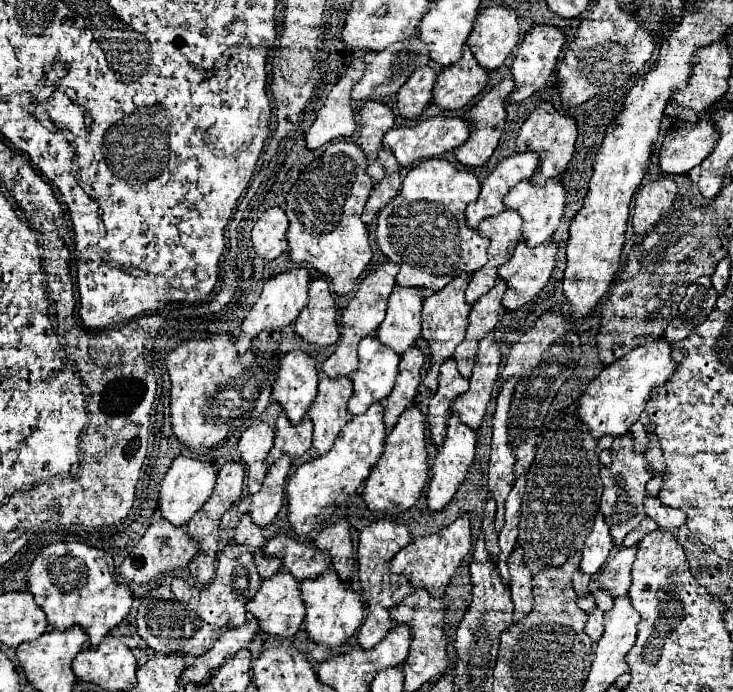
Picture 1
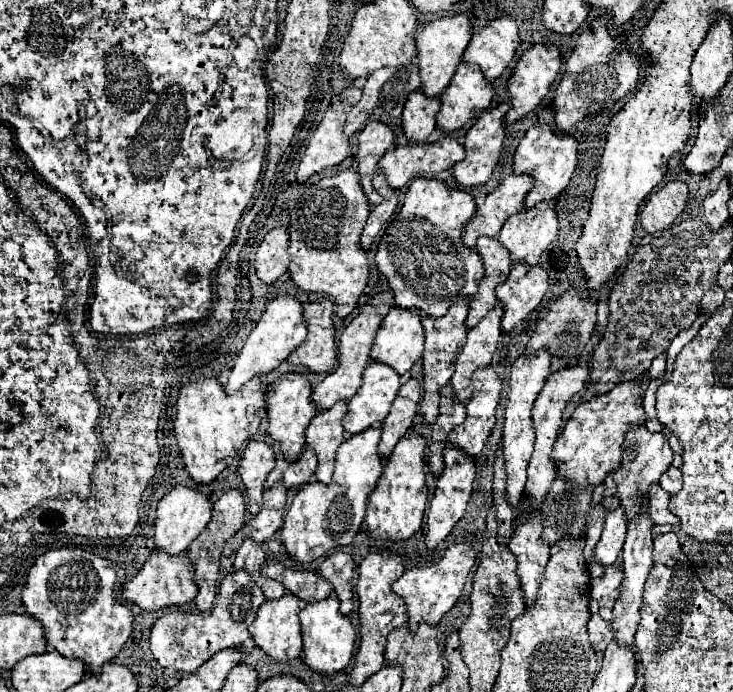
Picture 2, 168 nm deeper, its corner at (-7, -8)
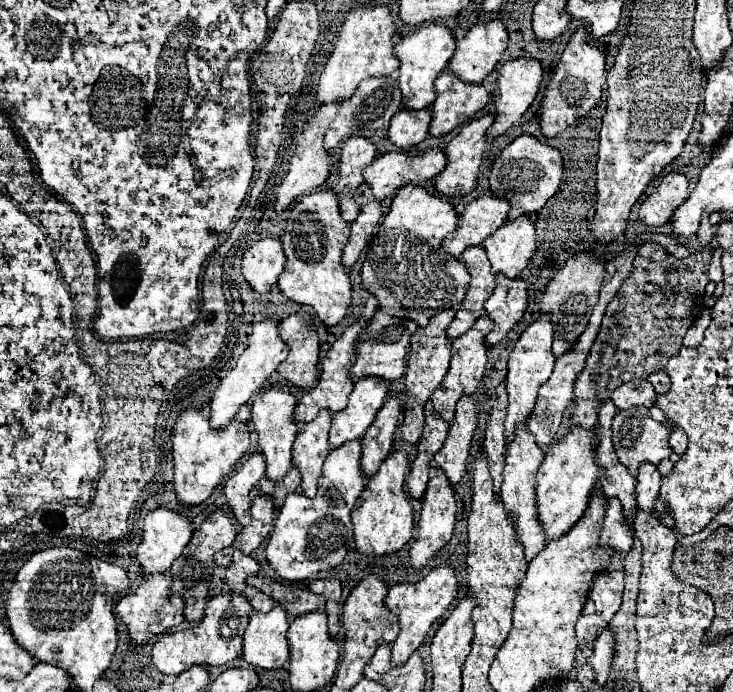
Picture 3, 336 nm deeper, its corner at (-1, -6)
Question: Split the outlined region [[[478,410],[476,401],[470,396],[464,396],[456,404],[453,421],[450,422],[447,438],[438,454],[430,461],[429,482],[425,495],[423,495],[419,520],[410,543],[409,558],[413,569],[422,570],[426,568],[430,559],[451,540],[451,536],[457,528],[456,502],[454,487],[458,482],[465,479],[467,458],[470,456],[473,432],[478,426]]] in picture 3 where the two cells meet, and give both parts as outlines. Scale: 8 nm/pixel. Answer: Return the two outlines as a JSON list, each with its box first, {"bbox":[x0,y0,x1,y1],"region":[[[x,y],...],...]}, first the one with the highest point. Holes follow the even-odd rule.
[{"bbox":[430,395,478,487],"region":[[[472,395],[459,399],[444,446],[430,461],[431,468],[445,472],[451,487],[455,487],[467,476],[465,466],[470,456],[469,450],[477,422],[478,410]]]},{"bbox":[409,468,457,570],"region":[[[431,468],[429,477],[425,495],[422,498],[423,508],[421,508],[421,514],[419,515],[415,534],[413,534],[413,541],[411,541],[409,549],[409,558],[413,569],[416,570],[426,568],[430,559],[449,543],[451,536],[457,528],[454,487],[451,487],[447,475],[441,469]]]}]

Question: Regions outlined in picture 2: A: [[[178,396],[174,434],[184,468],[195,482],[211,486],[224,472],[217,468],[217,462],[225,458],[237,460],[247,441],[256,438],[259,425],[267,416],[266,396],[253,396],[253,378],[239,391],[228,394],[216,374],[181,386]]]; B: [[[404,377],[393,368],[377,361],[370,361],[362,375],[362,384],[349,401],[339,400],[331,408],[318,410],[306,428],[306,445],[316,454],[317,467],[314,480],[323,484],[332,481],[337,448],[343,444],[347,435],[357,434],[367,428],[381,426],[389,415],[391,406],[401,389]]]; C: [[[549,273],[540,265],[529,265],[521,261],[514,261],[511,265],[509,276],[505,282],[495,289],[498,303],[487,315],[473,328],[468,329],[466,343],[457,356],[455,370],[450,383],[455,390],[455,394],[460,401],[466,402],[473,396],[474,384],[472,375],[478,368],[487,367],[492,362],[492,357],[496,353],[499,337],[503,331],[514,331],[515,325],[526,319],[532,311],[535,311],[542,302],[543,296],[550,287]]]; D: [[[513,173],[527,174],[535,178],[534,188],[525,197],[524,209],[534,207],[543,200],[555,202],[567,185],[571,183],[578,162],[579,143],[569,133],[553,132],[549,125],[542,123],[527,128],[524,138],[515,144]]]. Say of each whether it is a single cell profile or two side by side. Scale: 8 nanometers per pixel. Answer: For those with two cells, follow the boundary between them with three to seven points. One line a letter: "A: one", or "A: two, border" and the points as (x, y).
A: one
B: two, border (347, 401), (347, 410), (342, 420), (344, 431), (347, 434)
C: two, border (498, 301), (503, 305), (500, 319), (500, 325), (503, 330)
D: one

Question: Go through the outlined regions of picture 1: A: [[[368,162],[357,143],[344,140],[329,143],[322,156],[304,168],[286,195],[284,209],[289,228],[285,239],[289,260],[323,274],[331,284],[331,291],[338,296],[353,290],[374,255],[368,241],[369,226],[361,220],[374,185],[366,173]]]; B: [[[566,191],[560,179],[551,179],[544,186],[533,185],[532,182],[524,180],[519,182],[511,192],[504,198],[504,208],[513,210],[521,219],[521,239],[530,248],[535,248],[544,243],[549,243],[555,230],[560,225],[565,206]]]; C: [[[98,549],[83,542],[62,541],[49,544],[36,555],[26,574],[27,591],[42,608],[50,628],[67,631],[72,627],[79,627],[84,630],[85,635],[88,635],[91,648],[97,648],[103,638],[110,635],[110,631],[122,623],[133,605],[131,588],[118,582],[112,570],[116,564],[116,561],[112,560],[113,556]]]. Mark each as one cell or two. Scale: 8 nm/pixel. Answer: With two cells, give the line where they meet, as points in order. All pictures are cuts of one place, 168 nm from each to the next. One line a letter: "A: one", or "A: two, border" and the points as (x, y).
A: one
B: one
C: one

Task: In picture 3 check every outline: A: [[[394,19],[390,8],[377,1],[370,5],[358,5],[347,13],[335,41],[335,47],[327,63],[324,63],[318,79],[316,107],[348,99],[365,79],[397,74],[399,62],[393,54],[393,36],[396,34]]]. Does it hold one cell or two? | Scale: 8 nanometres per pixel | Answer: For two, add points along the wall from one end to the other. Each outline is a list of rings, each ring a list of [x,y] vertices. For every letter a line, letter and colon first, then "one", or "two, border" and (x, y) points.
A: one

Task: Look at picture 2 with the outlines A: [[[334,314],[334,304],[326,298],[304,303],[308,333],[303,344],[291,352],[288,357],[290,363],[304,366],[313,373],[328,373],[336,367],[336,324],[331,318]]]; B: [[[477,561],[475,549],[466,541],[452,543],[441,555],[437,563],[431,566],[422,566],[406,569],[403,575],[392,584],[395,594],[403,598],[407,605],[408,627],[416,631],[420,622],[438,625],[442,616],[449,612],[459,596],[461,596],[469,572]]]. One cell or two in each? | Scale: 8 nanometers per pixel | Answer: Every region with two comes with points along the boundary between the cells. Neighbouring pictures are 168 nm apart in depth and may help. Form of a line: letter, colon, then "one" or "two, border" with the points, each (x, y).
A: one
B: one

